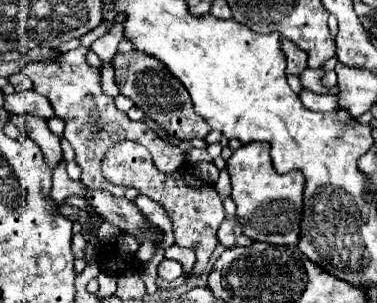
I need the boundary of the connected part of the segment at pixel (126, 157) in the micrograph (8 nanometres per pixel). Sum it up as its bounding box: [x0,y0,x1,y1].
[100,141,224,275]

